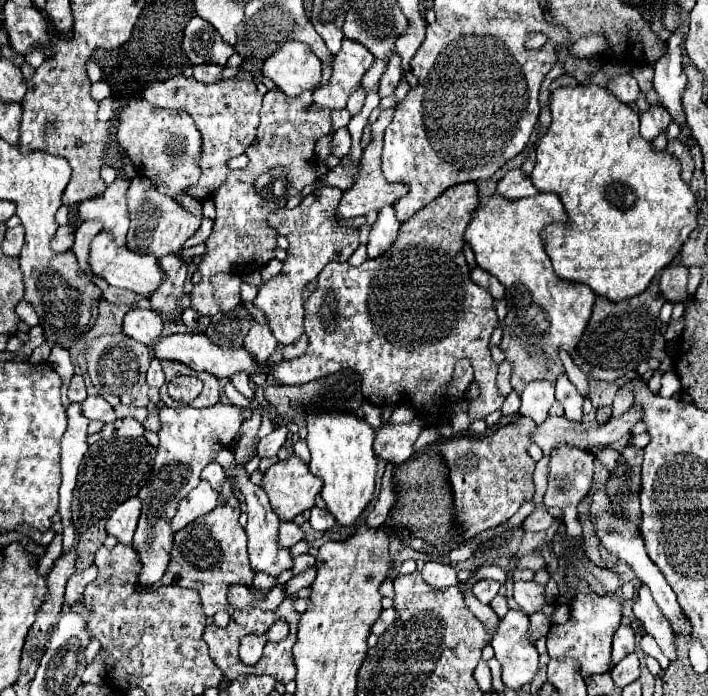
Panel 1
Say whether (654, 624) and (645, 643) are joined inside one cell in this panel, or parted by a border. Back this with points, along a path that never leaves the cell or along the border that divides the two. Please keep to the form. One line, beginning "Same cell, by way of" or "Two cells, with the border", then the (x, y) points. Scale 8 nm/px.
Two cells, with the border (646, 633), (654, 637), (654, 640), (656, 640), (656, 642), (660, 645), (660, 648), (662, 648), (662, 650), (664, 651), (664, 654), (671, 661)

